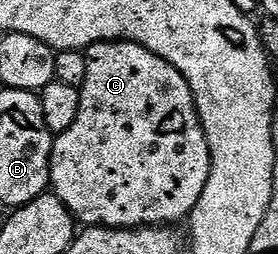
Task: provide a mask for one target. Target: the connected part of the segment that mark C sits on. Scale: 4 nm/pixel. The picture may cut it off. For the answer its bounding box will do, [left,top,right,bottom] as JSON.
[50,41,211,227]

